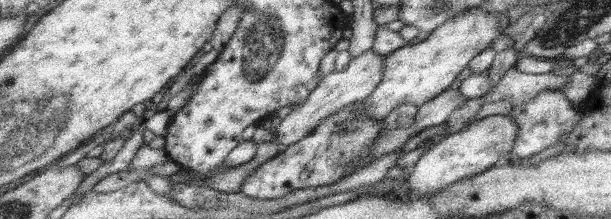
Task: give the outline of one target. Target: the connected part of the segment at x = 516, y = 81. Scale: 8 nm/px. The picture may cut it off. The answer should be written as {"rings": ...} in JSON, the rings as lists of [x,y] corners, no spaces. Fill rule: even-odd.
{"rings":[[[513,65],[501,74],[501,79],[497,85],[489,92],[489,95],[485,94],[485,97],[489,97],[491,102],[507,99],[514,107],[533,98],[539,91],[545,89],[553,88],[553,90],[563,91],[567,79],[568,75],[556,76],[552,72],[522,73]]]}

